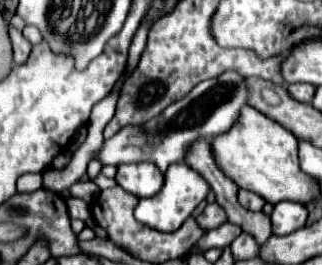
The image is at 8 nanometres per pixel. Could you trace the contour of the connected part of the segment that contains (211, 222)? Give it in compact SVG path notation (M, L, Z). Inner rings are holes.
M217 203L207 205L207 207L205 207L205 211L203 211L199 217L195 217L197 225L199 225L201 229L205 229L205 231L215 229L215 227L217 227L217 225L221 225L225 219L227 219L227 217L225 217L225 211L223 211Z

